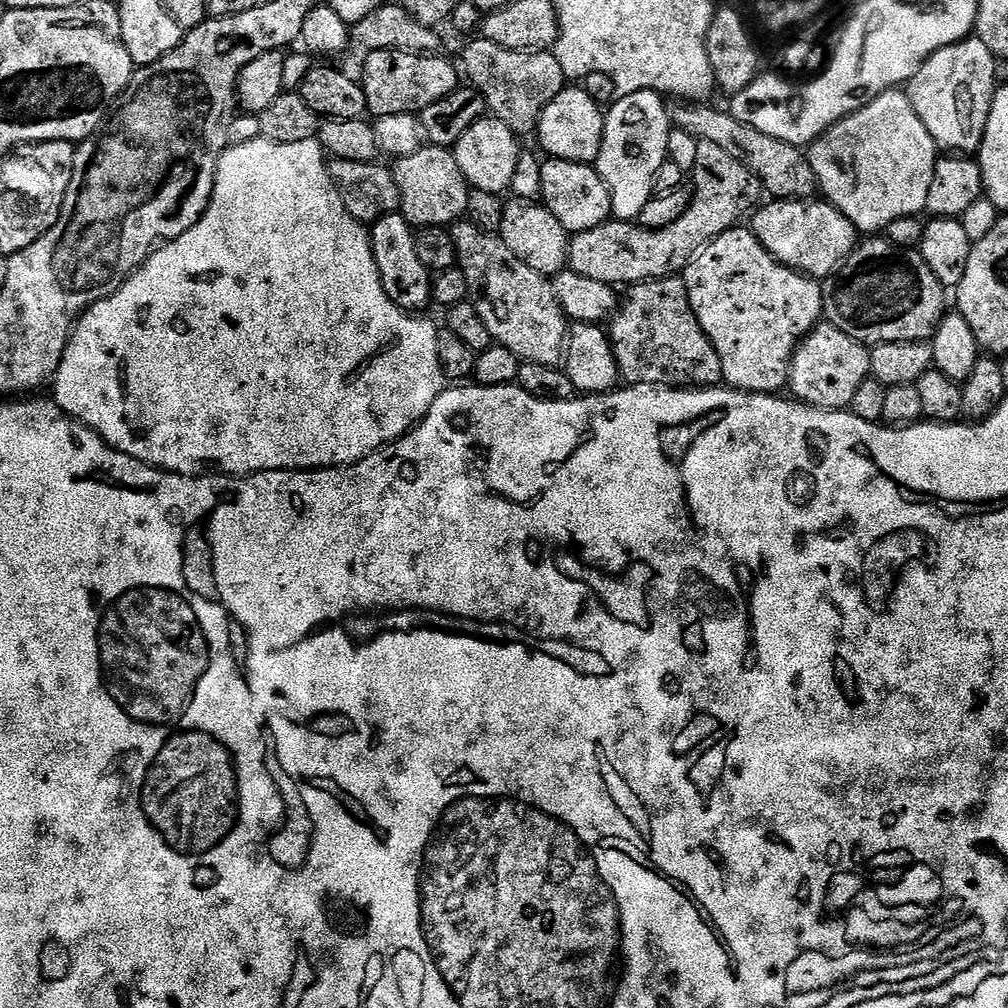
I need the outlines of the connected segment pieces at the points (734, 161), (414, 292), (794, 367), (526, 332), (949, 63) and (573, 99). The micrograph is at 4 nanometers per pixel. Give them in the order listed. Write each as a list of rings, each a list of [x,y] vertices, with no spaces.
[[[699,141],[696,157],[690,173],[692,201],[684,213],[660,229],[644,228],[631,220],[607,220],[594,230],[575,233],[568,246],[568,268],[591,278],[594,282],[606,282],[613,286],[631,286],[647,280],[661,280],[667,276],[680,276],[694,258],[710,242],[741,223],[761,203],[760,179],[738,158],[730,158],[726,150],[714,146],[714,142]]]
[[[399,212],[386,214],[375,224],[371,225],[370,235],[372,238],[372,249],[374,250],[374,262],[380,271],[382,286],[400,311],[409,314],[423,313],[427,304],[433,303],[432,282],[433,273],[418,259],[414,251],[414,229],[406,222],[406,218]]]
[[[821,322],[797,344],[796,352],[792,356],[790,374],[788,375],[788,388],[791,395],[799,403],[808,404],[811,408],[826,408],[829,410],[851,409],[858,386],[862,386],[862,382],[866,382],[871,377],[871,357],[872,353],[869,345],[859,344],[854,338],[850,338],[850,334],[838,330],[838,326]]]
[[[471,222],[457,223],[451,233],[456,243],[456,263],[468,283],[470,302],[474,310],[482,314],[482,322],[486,322],[486,330],[490,330],[493,341],[510,349],[521,362],[559,365],[566,355],[570,321],[554,294],[551,279],[514,258],[510,246],[503,244],[499,235],[482,232]]]
[[[969,38],[966,40],[960,40],[956,44],[946,46],[942,50],[935,52],[931,58],[918,70],[918,74],[914,74],[914,78],[909,80],[906,85],[906,91],[910,102],[914,106],[914,114],[918,114],[918,118],[922,118],[922,126],[926,126],[926,130],[930,130],[930,138],[934,138],[937,149],[943,150],[948,154],[976,154],[980,151],[980,143],[984,140],[986,134],[986,122],[990,118],[990,106],[992,105],[992,99],[996,93],[998,87],[998,61],[995,56],[992,55],[990,50],[986,50],[986,46],[982,41]]]
[[[566,86],[558,98],[542,110],[535,135],[540,136],[540,144],[551,159],[595,165],[604,137],[605,115],[605,109],[598,103],[597,97],[593,93],[591,96],[584,86]]]

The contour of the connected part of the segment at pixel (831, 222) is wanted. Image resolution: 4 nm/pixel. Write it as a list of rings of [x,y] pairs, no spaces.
[[[820,198],[803,200],[769,199],[751,213],[750,231],[779,262],[813,278],[827,278],[844,263],[858,243],[856,228],[832,204]]]

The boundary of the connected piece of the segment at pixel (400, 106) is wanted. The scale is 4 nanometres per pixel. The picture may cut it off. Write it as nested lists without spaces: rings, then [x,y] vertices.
[[[390,49],[368,52],[364,60],[364,76],[362,75],[368,112],[376,118],[407,112],[419,114],[426,110],[426,106],[442,102],[442,98],[461,87],[462,76],[457,65],[455,68],[450,61],[443,60],[441,56],[393,52]]]

